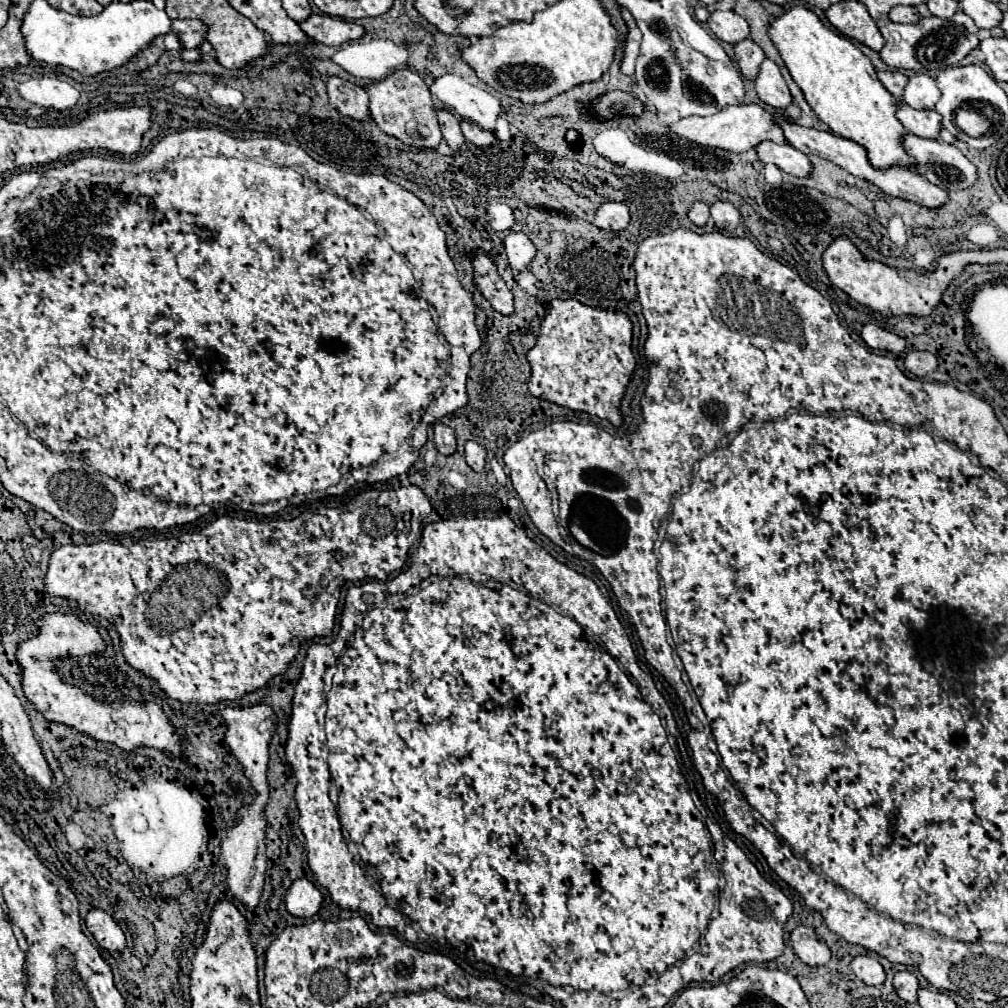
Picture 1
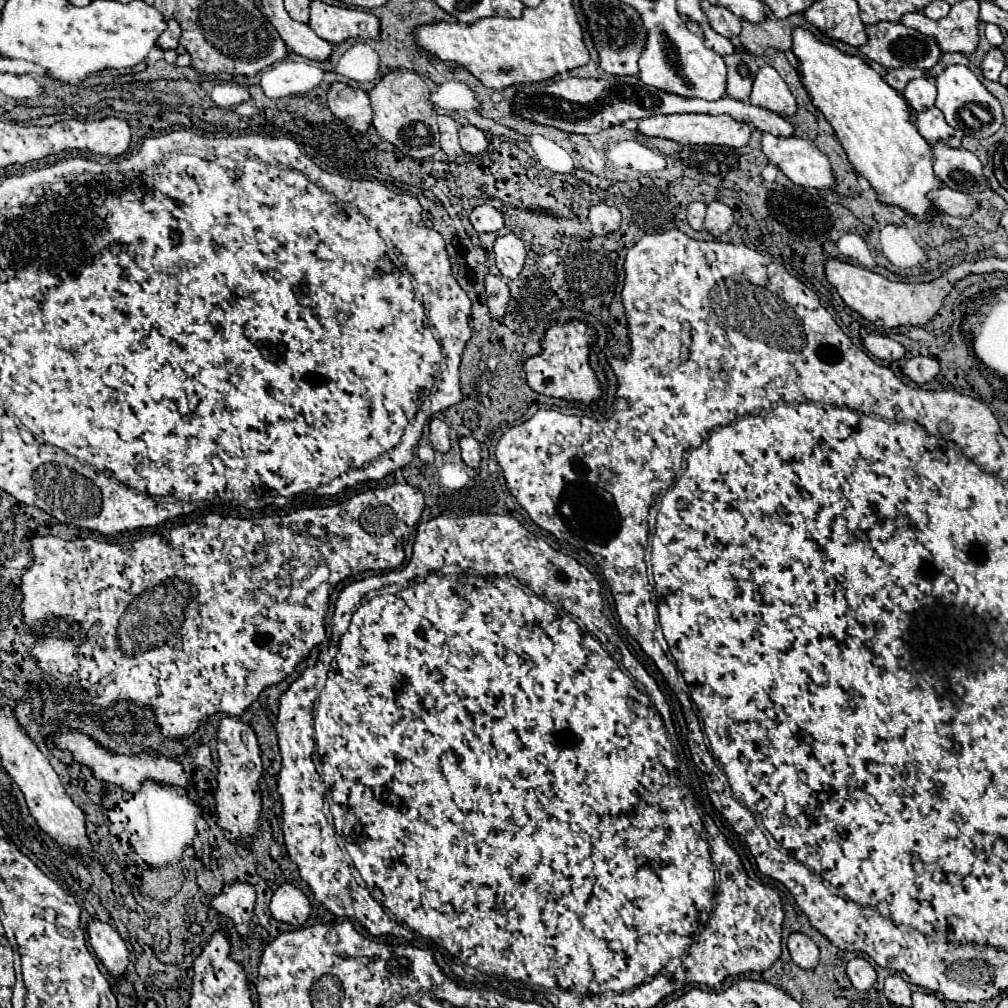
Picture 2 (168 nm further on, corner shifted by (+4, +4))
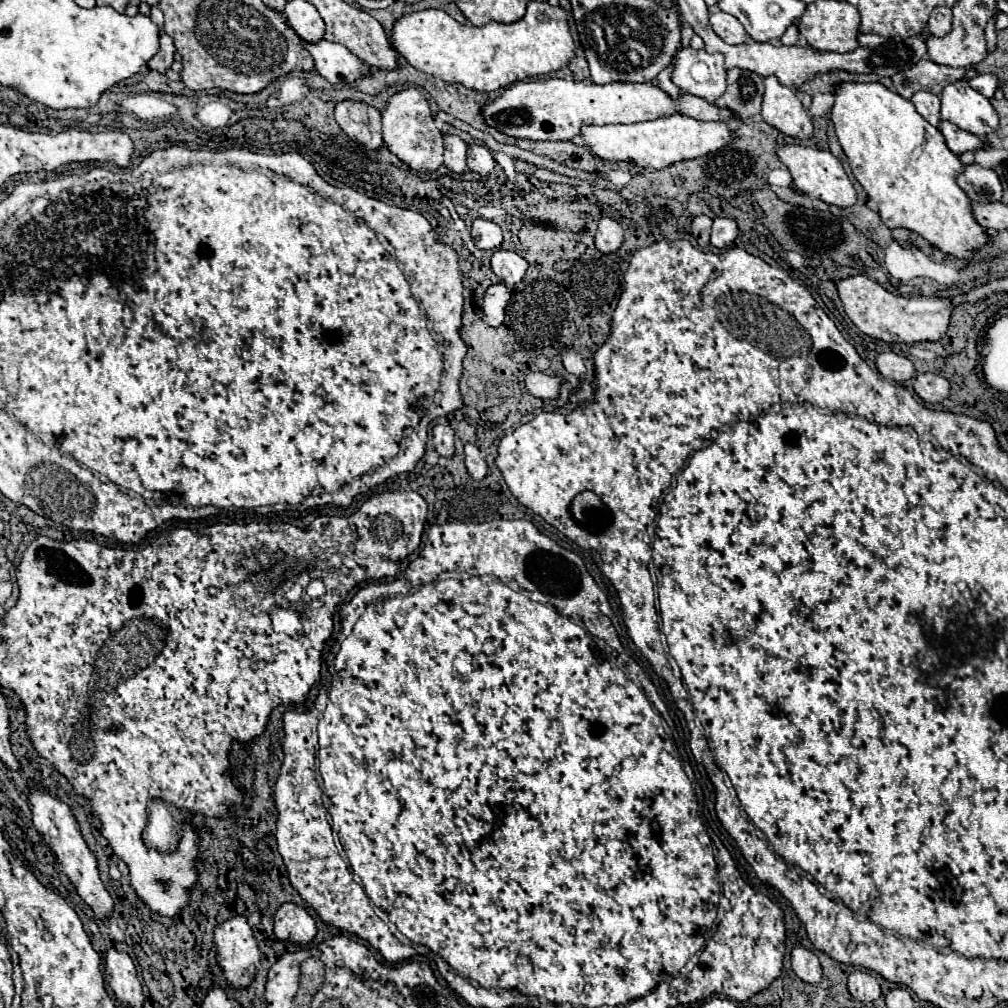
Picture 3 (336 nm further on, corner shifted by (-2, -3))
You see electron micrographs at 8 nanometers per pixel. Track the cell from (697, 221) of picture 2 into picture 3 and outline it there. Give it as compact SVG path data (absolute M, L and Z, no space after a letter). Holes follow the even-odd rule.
M695 216L693 222L691 222L691 232L697 240L699 246L707 246L709 244L709 234L711 234L711 224L713 220L709 216Z

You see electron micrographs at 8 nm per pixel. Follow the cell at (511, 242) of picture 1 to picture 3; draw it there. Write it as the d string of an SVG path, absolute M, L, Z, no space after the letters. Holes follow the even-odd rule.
M497 248L491 256L491 270L495 272L497 278L503 280L503 284L513 286L517 282L521 282L521 278L525 276L527 270L527 262L513 250L503 250Z

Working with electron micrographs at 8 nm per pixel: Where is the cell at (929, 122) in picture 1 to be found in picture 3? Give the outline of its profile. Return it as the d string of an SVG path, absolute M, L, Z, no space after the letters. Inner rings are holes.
M941 122L941 134L945 136L947 140L947 146L951 152L955 154L963 154L963 152L975 152L975 150L981 150L985 148L985 140L975 136L975 134L969 134L957 126L953 126L951 122Z

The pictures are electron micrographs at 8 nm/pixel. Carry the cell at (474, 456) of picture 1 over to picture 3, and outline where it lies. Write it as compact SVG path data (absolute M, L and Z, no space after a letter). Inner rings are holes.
M465 444L465 464L467 464L467 472L471 478L481 480L487 474L487 464L479 454L479 448L473 444Z

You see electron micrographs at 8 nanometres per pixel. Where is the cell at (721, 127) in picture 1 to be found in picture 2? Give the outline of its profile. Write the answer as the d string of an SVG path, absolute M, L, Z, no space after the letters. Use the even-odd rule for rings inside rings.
M681 113L681 115L657 115L641 119L637 127L643 135L673 139L681 145L727 145L727 147L745 147L749 143L755 127L731 119L731 115L703 115L703 113Z

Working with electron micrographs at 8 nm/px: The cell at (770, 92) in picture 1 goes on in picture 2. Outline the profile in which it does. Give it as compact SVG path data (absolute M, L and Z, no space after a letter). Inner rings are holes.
M763 65L757 71L757 77L753 81L753 91L751 91L751 103L775 111L783 117L789 117L797 111L795 97L791 95L789 87L771 65Z

